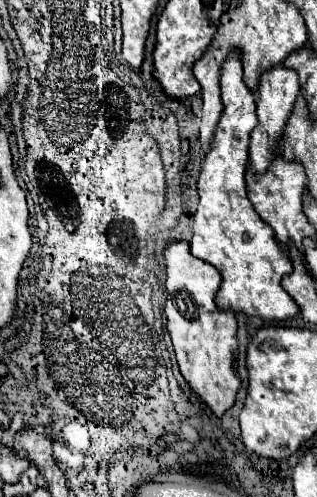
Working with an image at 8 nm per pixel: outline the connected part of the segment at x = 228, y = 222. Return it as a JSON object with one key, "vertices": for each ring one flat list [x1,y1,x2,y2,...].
{"vertices":[[238,50,222,62,220,72,224,110,214,130,210,150,202,158,202,170,196,184,200,200,194,214,190,252,220,270,222,284,216,294,218,308,230,308,232,312,244,312,248,316,296,316,298,306,280,284,282,276,290,274,292,260,278,246,274,230,258,218,258,212,246,194,244,172,248,166,250,132,256,126,256,94,242,78,242,58]]}

